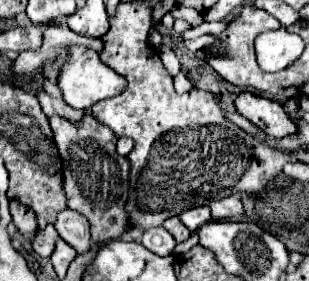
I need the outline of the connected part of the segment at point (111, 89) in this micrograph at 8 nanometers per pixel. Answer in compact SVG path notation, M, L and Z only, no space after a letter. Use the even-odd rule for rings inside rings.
M72 46L72 48L68 48L68 62L60 70L58 86L64 92L66 104L70 104L72 108L90 108L92 104L96 104L100 100L118 96L120 92L124 92L124 88L128 84L126 84L126 80L118 72L114 72L108 66L104 66L104 62L100 60L98 52L94 52L90 48Z

